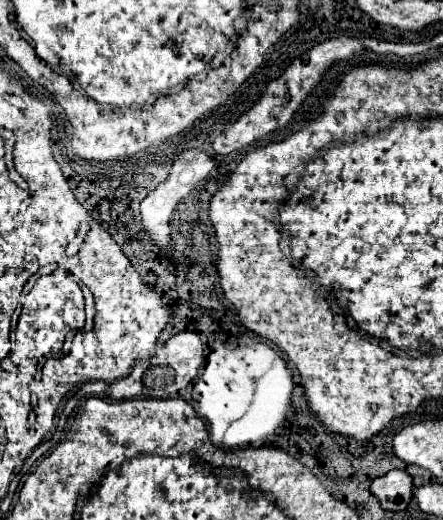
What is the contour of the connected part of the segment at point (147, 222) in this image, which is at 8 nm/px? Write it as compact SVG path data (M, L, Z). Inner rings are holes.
M185 150L177 156L169 178L157 188L153 190L143 202L141 202L141 218L145 232L149 234L149 238L159 246L159 248L171 248L171 214L175 210L175 206L179 204L181 198L185 198L201 180L205 180L209 176L209 172L213 170L215 162L201 150Z

